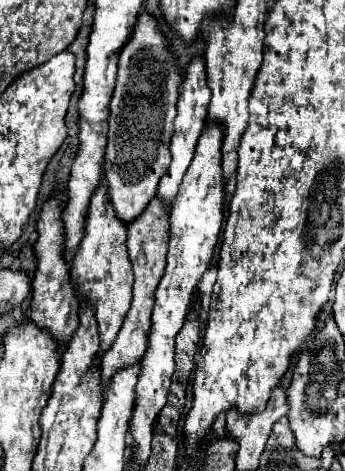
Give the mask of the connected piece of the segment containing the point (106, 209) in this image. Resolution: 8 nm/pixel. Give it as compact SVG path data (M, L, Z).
M101 175L101 183L91 195L85 219L85 235L79 243L79 251L75 253L71 261L71 279L79 289L79 297L89 297L89 301L97 309L97 323L99 323L99 335L101 335L101 353L105 353L129 311L131 305L131 287L133 287L133 269L129 265L129 253L127 253L127 225L121 223L121 219L115 215L115 209L107 195L105 175Z

